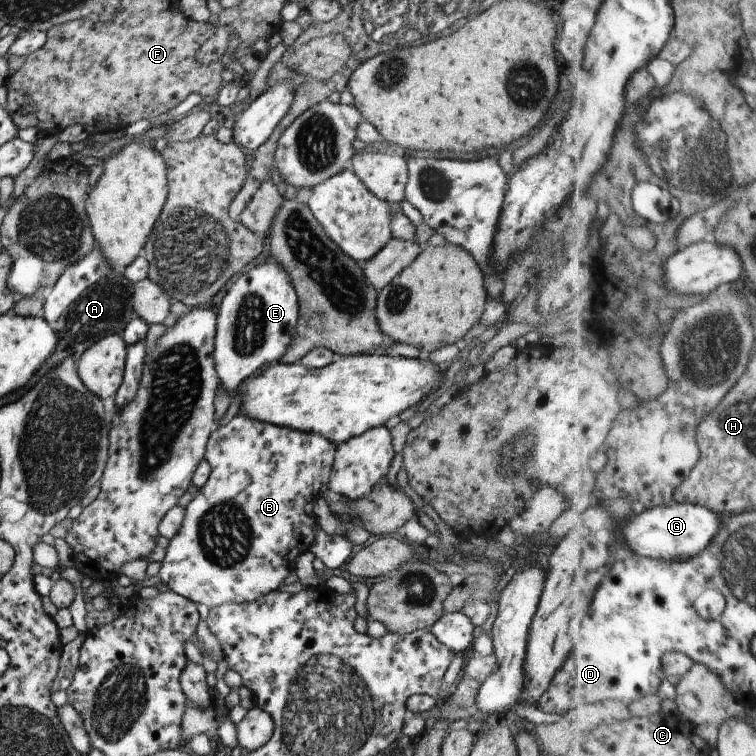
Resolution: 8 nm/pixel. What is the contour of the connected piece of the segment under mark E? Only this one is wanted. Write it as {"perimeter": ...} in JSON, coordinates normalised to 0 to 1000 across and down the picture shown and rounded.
{"perimeter":[[[354,341],[315,366],[295,393],[286,421],[282,472],[291,513],[310,524],[325,500],[349,481],[369,478],[386,455],[394,423],[397,405],[392,384],[365,344]]]}

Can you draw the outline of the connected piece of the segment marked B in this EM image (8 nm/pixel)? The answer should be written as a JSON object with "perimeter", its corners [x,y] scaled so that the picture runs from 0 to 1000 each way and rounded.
{"perimeter":[[[315,546],[302,561],[287,565],[278,575],[274,585],[270,607],[276,611],[278,630],[272,640],[259,651],[257,659],[249,664],[243,673],[243,688],[235,706],[224,714],[217,741],[213,743],[212,765],[214,770],[226,778],[231,784],[239,786],[243,791],[250,791],[254,796],[272,799],[278,806],[296,798],[325,798],[344,794],[358,783],[368,782],[374,775],[378,765],[388,757],[392,746],[392,738],[409,728],[415,704],[418,704],[419,688],[415,681],[415,665],[422,655],[423,646],[429,639],[437,635],[439,614],[442,614],[442,602],[444,591],[440,585],[429,579],[425,574],[414,571],[397,571],[376,563],[365,563],[351,558],[341,558],[320,550]]]}

